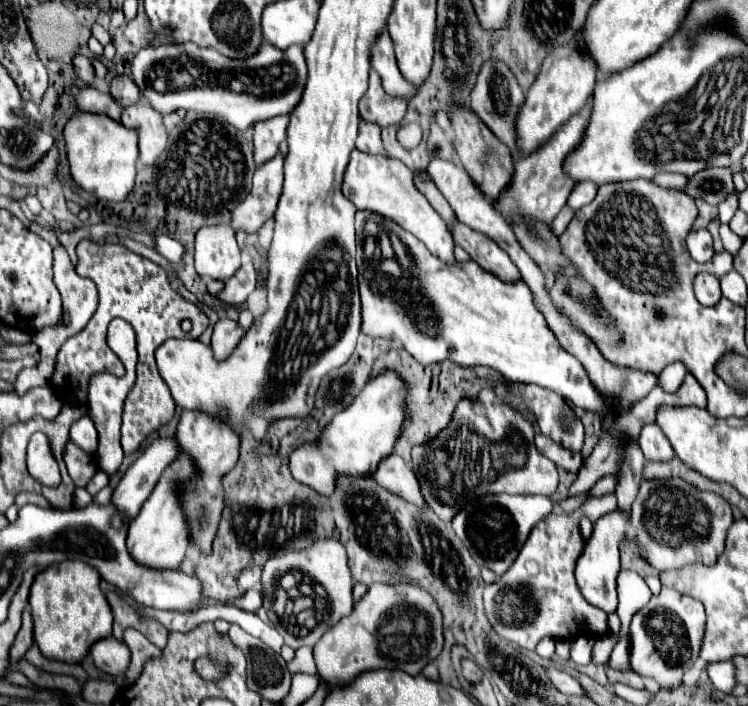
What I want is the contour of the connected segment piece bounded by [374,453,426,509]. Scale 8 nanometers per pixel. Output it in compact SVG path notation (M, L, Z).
M392 453L390 457L386 457L382 461L382 465L378 465L378 469L374 473L374 481L378 485L382 485L384 489L388 489L390 493L402 497L404 501L414 503L420 509L426 507L416 473L404 463L404 459L400 455Z

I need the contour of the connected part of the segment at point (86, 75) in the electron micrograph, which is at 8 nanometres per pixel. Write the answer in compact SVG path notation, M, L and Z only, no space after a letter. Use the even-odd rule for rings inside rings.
M78 55L74 57L74 71L78 75L78 79L82 79L84 83L92 83L94 81L94 67L92 67L92 61L84 55Z

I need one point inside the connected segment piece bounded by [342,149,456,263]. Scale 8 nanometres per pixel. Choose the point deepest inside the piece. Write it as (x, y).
(384, 185)

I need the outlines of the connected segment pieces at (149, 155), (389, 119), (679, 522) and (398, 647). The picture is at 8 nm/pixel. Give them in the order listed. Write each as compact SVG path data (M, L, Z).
M142 101L126 107L126 113L122 113L122 123L138 131L140 163L154 165L154 161L158 161L168 147L168 131L164 127L162 113L158 113L150 103Z
M370 71L368 91L360 101L360 117L366 121L374 121L380 127L398 125L406 115L408 101L402 97L392 97L382 89L378 73Z
M652 479L640 485L630 521L638 541L648 551L648 563L658 571L686 565L712 567L724 549L726 531L732 525L732 509L716 493L700 491L682 479Z
M374 583L368 593L354 603L348 617L342 617L332 625L322 639L314 645L314 663L322 681L332 687L342 687L350 683L356 675L372 669L402 669L410 675L418 675L428 663L432 663L442 651L442 613L434 605L434 599L418 585L384 585Z

